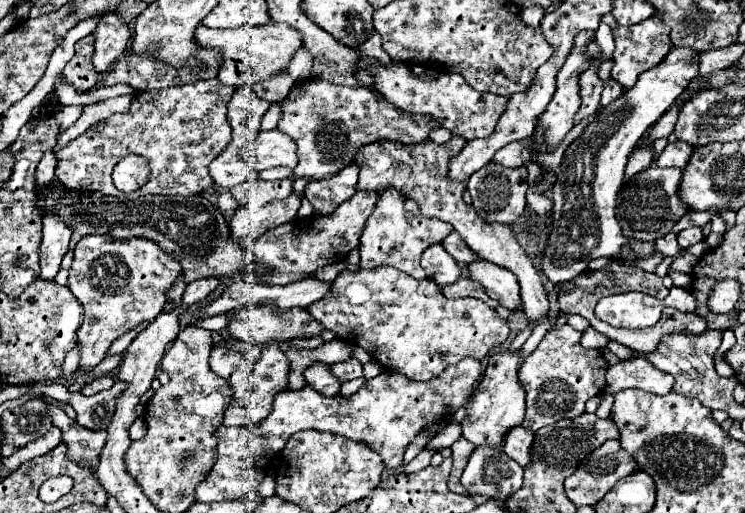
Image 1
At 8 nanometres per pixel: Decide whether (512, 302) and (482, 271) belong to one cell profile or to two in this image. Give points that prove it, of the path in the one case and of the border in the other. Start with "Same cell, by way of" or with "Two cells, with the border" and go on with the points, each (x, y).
Same cell, by way of (498, 287)

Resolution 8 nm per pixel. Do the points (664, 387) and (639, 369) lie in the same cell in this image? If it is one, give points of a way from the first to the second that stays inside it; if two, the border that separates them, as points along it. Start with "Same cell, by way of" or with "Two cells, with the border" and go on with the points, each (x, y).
Same cell, by way of (651, 380)

